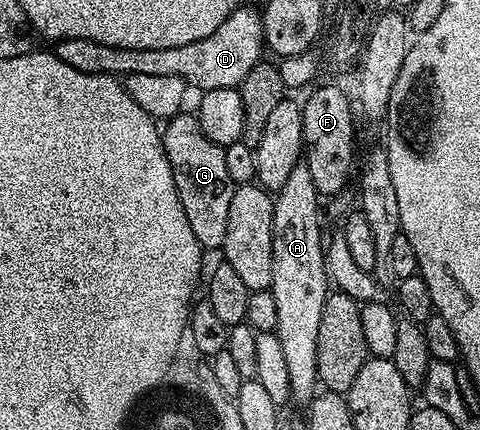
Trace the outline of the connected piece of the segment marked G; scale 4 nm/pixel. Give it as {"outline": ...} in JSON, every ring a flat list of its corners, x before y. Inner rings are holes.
{"outline":[[179,113,165,124,161,132,164,153,172,165,176,193,184,205,184,217,192,225,196,241,203,249,221,248,224,233,228,233,228,208,232,206,235,183,228,177,228,164,224,161,224,148,216,141,204,137,197,114]]}

